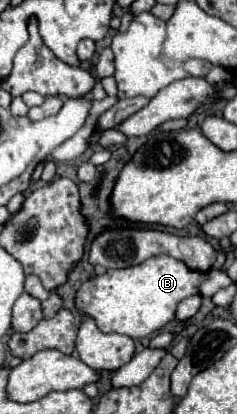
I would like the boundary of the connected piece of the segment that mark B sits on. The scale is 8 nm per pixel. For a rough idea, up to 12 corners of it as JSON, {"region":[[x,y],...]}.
{"region":[[159,254],[81,284],[101,332],[145,338],[205,272]]}

